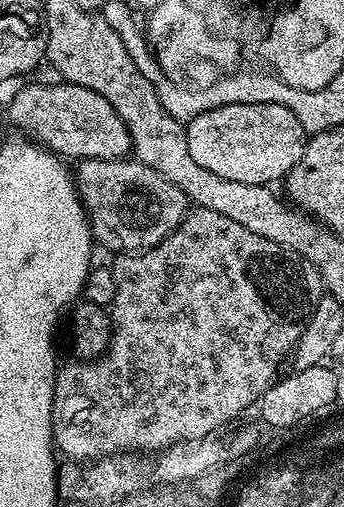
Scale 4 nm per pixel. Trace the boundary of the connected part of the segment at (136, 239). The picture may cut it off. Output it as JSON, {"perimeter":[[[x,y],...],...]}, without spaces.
{"perimeter":[[[133,157],[84,159],[77,167],[78,196],[90,217],[91,234],[113,253],[137,253],[152,248],[181,227],[188,210],[186,195],[172,181],[160,177],[156,169],[148,169],[148,165]]]}

